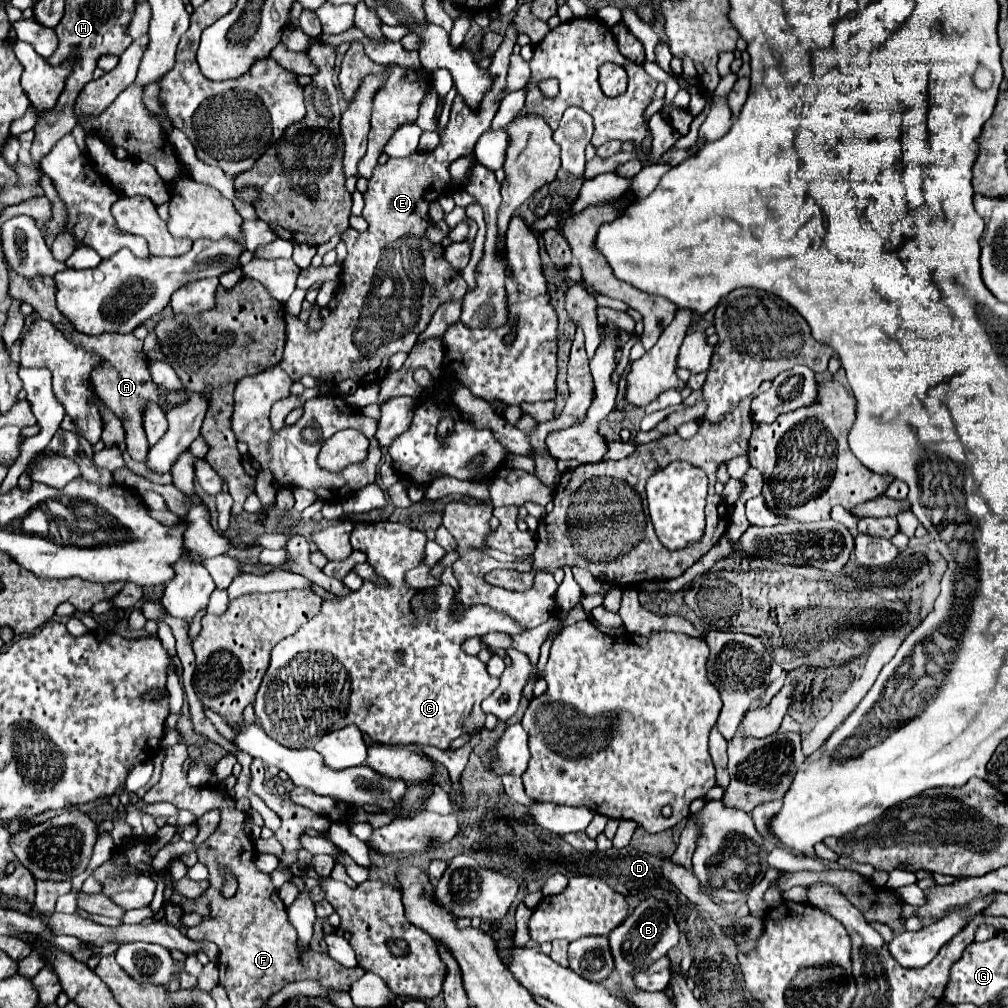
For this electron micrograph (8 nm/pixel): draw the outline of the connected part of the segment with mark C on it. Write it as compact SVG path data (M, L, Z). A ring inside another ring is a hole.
M383 520L355 526L351 534L353 550L367 554L367 564L373 566L377 576L387 580L387 588L365 580L357 592L337 600L325 600L321 610L307 624L271 650L271 662L253 706L259 724L275 738L275 742L287 748L305 748L311 738L319 738L345 724L355 724L361 732L367 732L373 742L387 746L427 744L449 750L455 738L483 730L485 712L481 710L481 702L493 694L499 686L499 678L491 678L487 664L479 664L479 658L465 656L461 644L467 638L482 637L493 631L521 634L523 628L489 606L473 606L471 610L465 610L463 616L455 618L451 614L453 588L443 584L433 588L433 602L437 608L427 608L425 596L431 594L431 588L415 590L405 584L405 572L423 562L425 544L427 538L423 532L399 522ZM343 668L347 670L349 680L349 704L345 698Z

